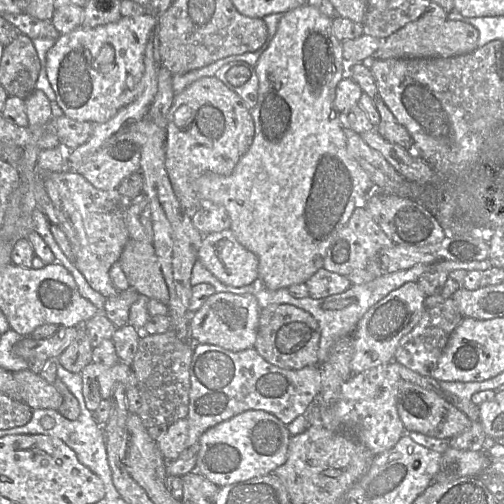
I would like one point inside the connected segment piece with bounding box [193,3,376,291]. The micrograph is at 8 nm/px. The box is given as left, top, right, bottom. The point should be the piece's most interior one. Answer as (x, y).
(297, 185)

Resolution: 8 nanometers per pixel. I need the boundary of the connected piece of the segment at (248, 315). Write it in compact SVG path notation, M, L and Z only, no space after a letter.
M214 293L209 296L198 311L191 314L190 334L194 344L211 344L232 352L254 348L259 328L261 308L253 294Z

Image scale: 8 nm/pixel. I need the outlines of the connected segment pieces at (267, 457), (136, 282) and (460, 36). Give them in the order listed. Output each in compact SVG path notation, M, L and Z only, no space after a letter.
M247 410L202 434L196 471L219 488L271 474L285 463L290 438L287 426L273 414L263 410Z
M129 239L119 263L130 286L140 295L168 305L169 290L152 243Z
M421 16L389 37L381 39L380 46L372 55L372 58L386 60L391 58L448 58L459 56L474 51L477 48L478 38L478 30L467 22Z

